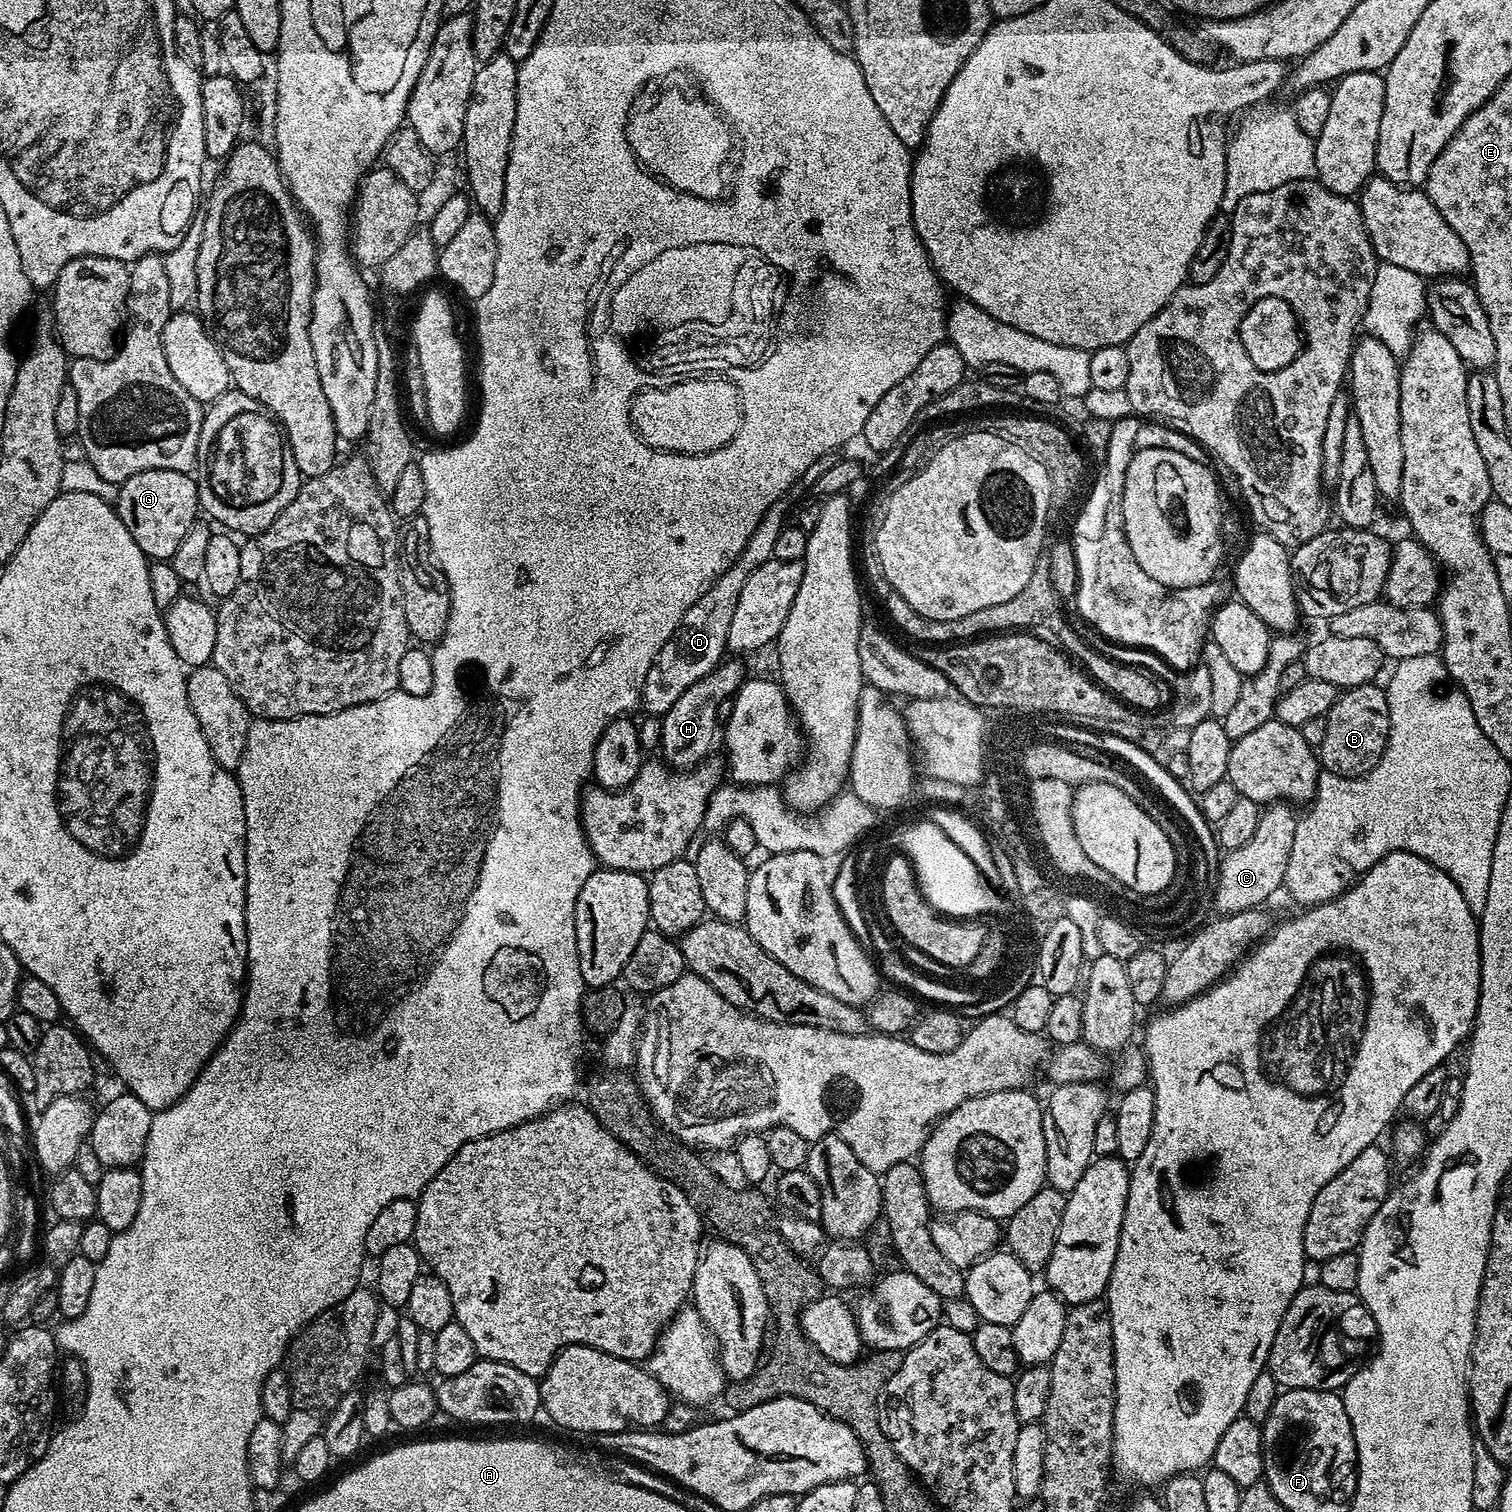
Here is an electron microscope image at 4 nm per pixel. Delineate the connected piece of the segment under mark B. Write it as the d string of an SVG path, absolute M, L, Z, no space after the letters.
M1379 683L1363 684L1341 691L1334 706L1328 711L1326 734L1318 747L1318 759L1323 771L1339 776L1365 776L1388 749L1390 734L1390 706L1388 693Z

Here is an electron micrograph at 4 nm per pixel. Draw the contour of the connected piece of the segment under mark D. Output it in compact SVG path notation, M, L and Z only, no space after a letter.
M787 503L772 504L770 510L758 522L754 534L746 542L742 554L730 565L721 576L713 582L712 587L706 590L698 601L690 606L683 615L682 622L663 646L651 664L650 674L646 674L644 688L640 692L640 704L643 711L650 716L663 717L706 674L712 672L717 664L725 659L728 647L728 635L730 634L730 622L734 622L734 609L738 606L738 594L742 594L742 586L746 586L746 578L758 570L774 557L774 542L778 534L786 527L784 515L787 514Z

